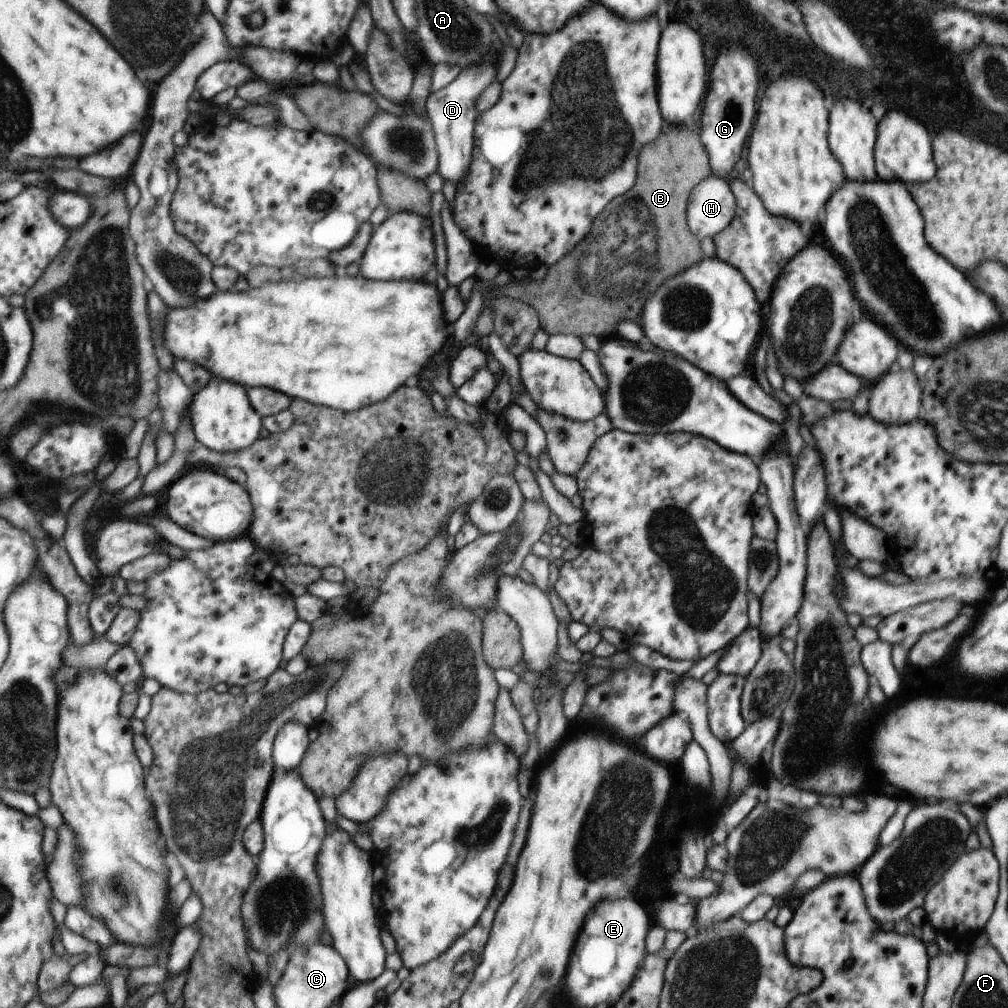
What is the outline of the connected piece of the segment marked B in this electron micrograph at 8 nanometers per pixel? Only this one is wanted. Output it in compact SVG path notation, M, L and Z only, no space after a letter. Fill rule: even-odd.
M667 124L667 132L659 136L659 144L643 148L643 156L639 156L639 184L630 188L627 196L618 196L603 207L592 230L575 249L552 264L540 282L524 278L522 285L516 285L512 278L505 287L494 290L489 296L507 295L531 305L537 313L540 328L548 336L559 333L580 338L593 335L601 340L616 335L619 319L629 317L640 324L642 308L650 294L671 275L679 274L701 259L699 242L686 223L686 207L693 188L709 175L709 167L709 156L705 154L697 132L689 132L685 126Z

